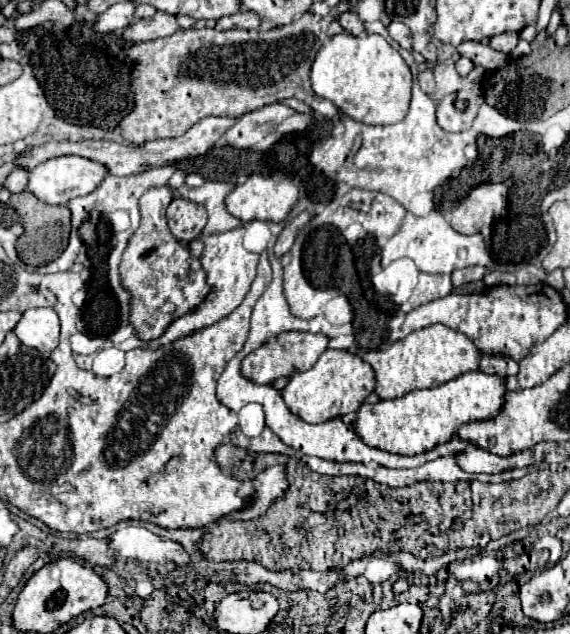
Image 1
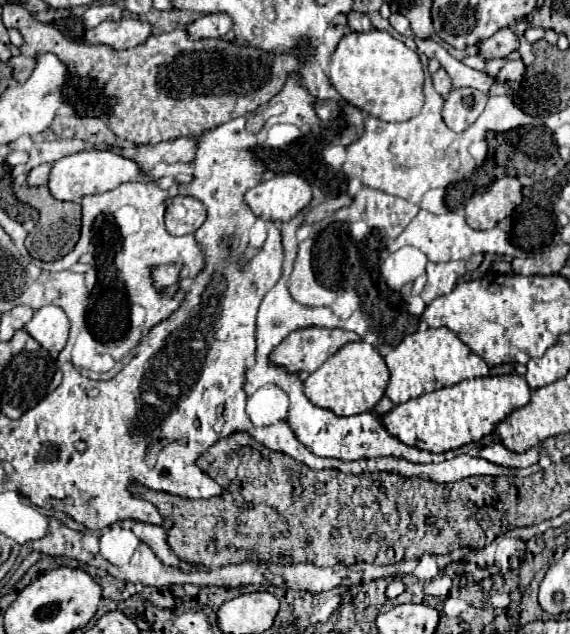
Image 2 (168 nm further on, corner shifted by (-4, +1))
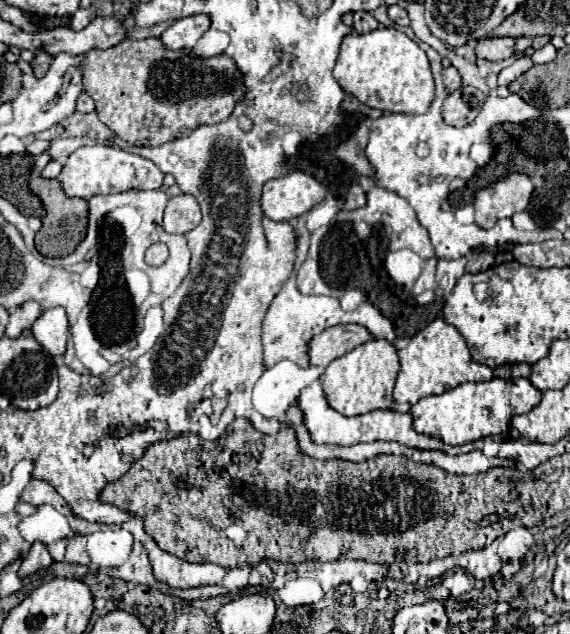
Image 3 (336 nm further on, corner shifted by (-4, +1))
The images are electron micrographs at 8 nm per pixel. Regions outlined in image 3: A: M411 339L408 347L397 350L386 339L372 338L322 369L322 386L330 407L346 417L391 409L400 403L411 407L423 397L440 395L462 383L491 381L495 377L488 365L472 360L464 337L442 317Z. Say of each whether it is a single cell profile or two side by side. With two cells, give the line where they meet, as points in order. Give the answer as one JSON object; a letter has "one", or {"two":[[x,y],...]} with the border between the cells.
{"A":{"two":[[398,350],[397,355],[400,368],[392,390],[392,398],[396,405]]}}

